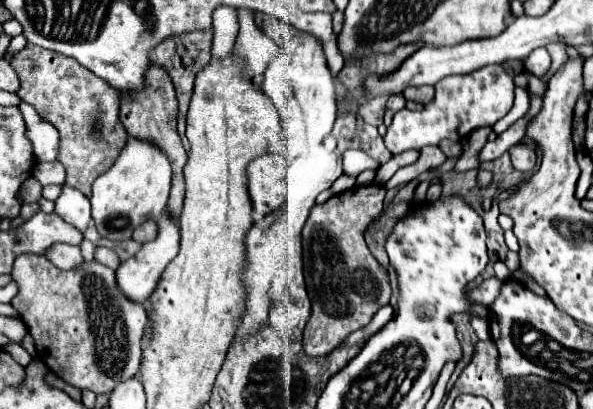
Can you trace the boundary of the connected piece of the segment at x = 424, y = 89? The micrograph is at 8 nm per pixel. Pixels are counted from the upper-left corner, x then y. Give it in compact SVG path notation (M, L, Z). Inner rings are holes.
M420 85L420 87L406 87L404 97L418 101L418 103L428 103L434 97L434 87L430 85Z

